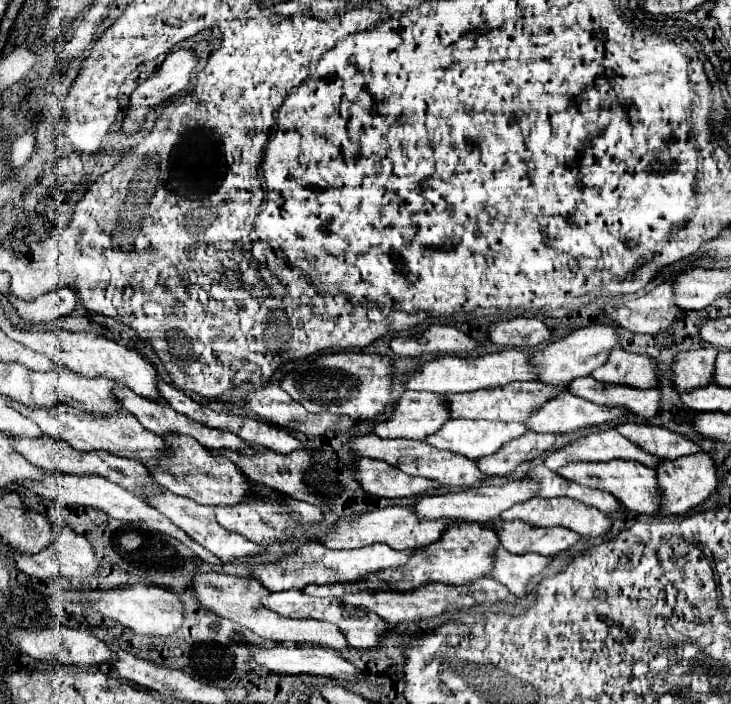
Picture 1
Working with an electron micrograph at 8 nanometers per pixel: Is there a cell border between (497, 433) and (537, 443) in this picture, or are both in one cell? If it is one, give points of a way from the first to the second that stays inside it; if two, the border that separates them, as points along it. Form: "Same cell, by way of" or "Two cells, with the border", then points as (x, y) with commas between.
Two cells, with the border (475, 461), (478, 458), (482, 458), (482, 456), (489, 456), (499, 452), (504, 444), (523, 436), (528, 431)

